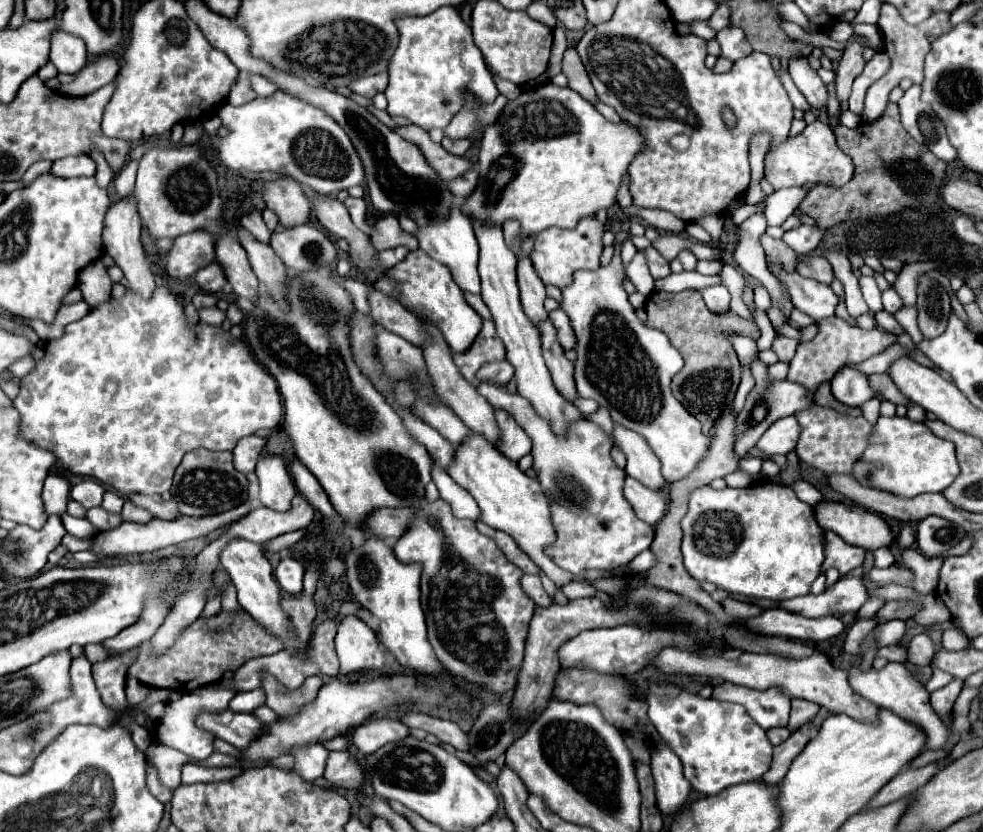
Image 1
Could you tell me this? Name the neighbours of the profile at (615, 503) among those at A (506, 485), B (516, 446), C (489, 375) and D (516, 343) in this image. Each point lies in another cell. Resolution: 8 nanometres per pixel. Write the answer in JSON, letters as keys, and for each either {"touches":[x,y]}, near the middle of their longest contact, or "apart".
{"A":{"touches":[556,538]},"B":{"touches":[519,424]},"C":{"touches":[492,383]},"D":{"touches":[544,419]}}

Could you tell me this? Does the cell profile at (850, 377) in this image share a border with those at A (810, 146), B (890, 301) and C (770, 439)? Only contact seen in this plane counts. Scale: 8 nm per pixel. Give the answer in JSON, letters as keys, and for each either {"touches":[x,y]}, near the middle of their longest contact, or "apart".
{"A":"apart","B":"apart","C":"apart"}

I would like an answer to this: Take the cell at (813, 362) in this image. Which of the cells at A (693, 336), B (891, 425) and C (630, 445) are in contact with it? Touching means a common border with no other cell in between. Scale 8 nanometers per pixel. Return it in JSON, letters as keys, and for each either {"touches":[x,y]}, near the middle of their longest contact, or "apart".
{"A":"apart","B":"apart","C":"apart"}

